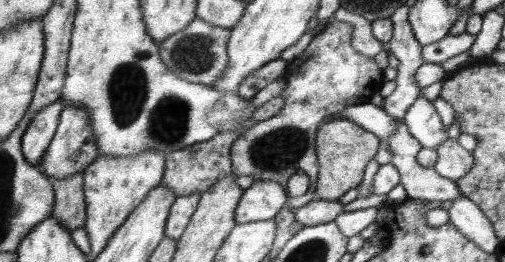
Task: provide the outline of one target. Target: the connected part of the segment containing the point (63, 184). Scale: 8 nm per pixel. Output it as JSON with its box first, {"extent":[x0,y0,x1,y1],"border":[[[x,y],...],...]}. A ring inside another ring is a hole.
{"extent":[49,171,89,233],"border":[[[80,171],[67,179],[58,179],[54,175],[49,175],[49,177],[56,189],[54,215],[62,219],[62,222],[70,227],[73,233],[86,227],[89,219],[89,203],[86,196],[85,171]]]}

